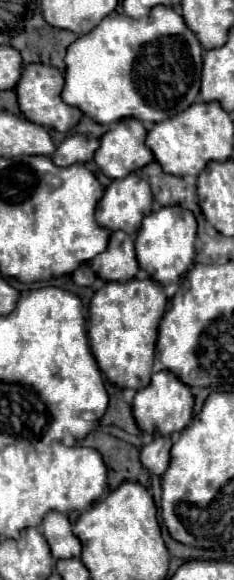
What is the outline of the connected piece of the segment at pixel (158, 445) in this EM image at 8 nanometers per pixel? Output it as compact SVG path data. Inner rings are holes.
M157 435L149 445L141 449L139 459L149 473L163 475L169 465L169 453L171 453L171 437Z

